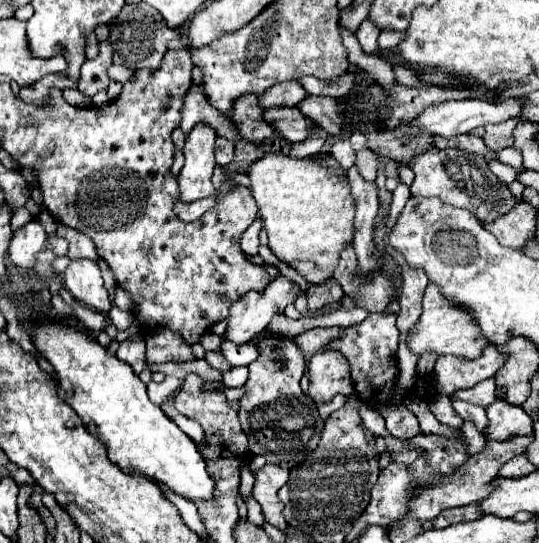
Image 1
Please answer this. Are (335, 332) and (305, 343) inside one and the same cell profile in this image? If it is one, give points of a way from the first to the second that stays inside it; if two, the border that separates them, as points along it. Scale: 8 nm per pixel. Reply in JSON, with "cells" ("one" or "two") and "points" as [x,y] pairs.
{"cells":"one","points":[[320,339]]}

